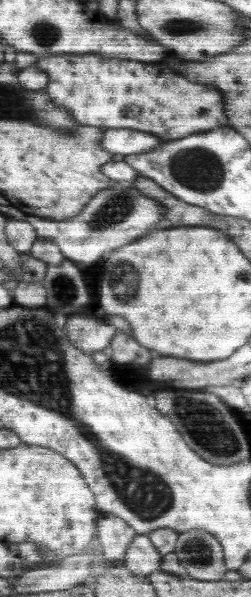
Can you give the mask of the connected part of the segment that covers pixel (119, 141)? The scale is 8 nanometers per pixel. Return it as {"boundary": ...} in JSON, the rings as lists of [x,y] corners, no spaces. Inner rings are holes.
{"boundary":[[[105,128],[105,132],[103,148],[113,154],[120,153],[124,156],[140,154],[163,144],[163,139],[145,131]]]}

